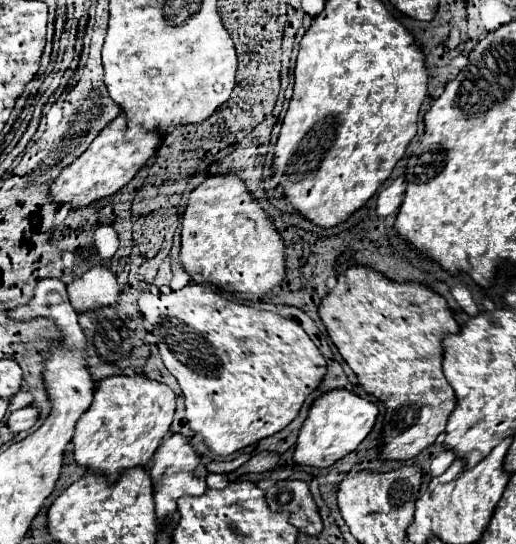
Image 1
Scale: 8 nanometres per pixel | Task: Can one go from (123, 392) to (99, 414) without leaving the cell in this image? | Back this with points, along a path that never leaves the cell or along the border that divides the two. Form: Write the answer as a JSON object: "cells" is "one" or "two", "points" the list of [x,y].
{"cells":"one","points":[[108,402]]}

